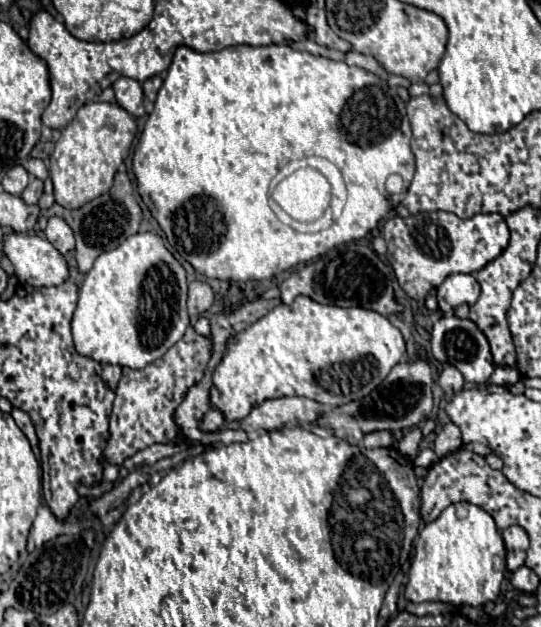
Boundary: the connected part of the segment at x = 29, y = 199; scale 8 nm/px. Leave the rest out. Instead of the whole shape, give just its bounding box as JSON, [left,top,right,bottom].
[20,177,42,205]

